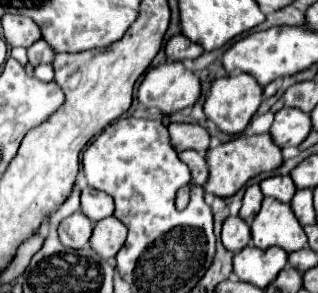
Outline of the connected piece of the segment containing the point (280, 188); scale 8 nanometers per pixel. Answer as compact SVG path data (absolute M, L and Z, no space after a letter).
M270 176L270 178L262 180L260 188L262 188L264 196L276 198L280 202L290 202L296 192L296 186L290 176Z

